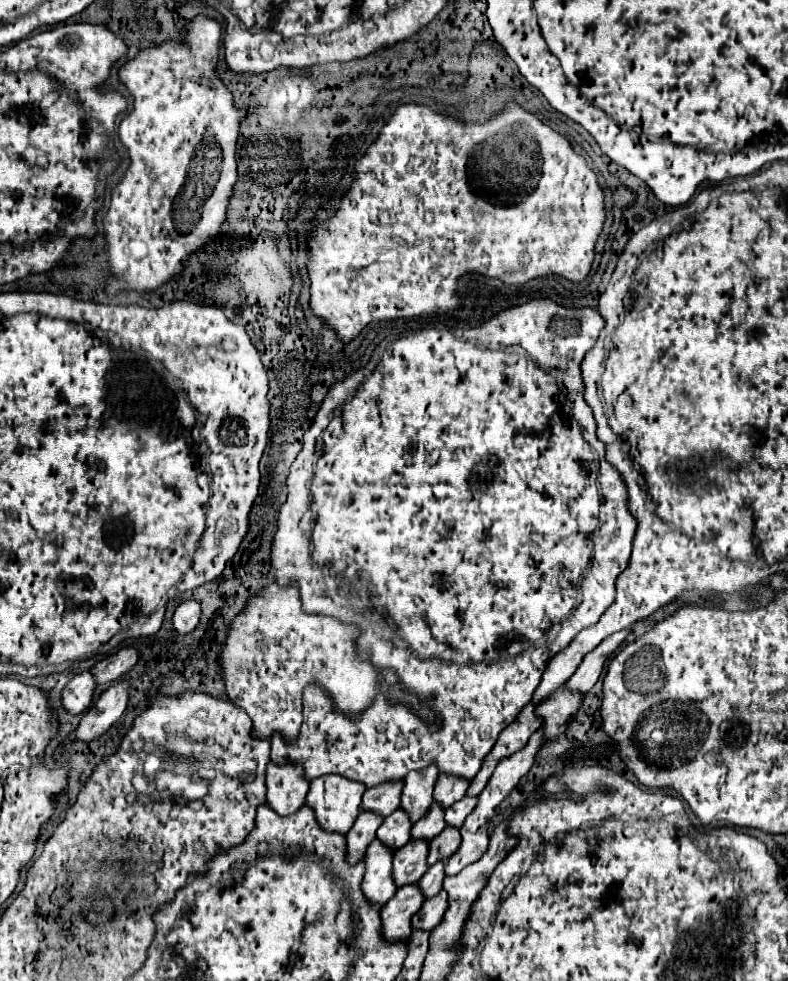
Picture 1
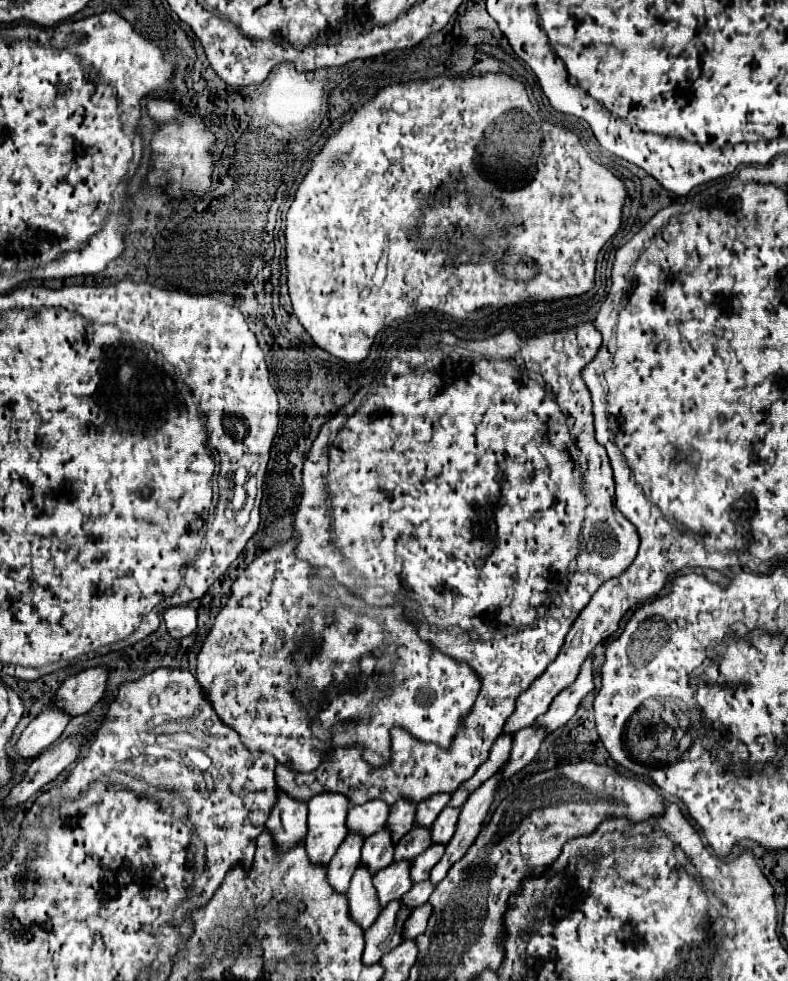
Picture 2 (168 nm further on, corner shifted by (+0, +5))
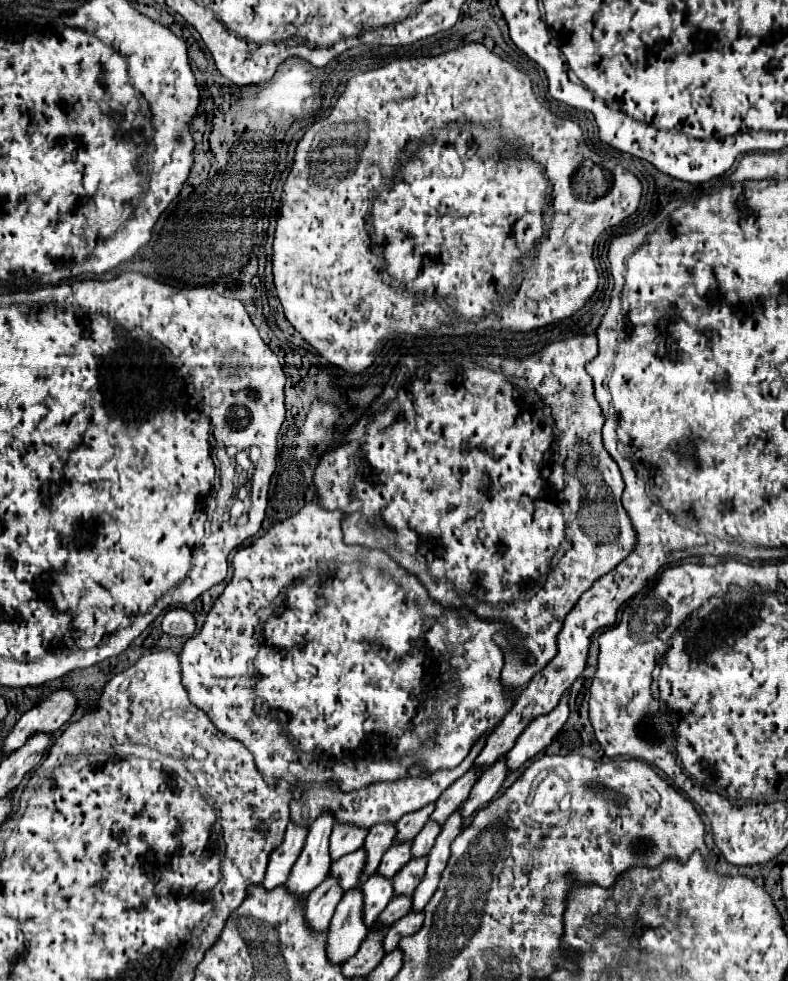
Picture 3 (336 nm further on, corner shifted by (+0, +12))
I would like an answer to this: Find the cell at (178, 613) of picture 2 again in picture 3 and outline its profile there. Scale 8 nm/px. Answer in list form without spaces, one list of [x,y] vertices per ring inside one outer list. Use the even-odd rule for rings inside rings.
[[[168,609],[164,613],[164,619],[162,619],[162,631],[168,633],[168,635],[176,635],[176,637],[188,637],[192,635],[196,629],[196,623],[194,623],[194,617],[184,611],[184,609]]]

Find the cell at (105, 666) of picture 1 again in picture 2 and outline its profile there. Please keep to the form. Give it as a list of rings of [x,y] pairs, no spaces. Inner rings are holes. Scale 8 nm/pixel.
[[[106,666],[86,668],[62,682],[62,686],[56,692],[56,700],[58,704],[66,704],[66,710],[72,716],[84,714],[104,696],[106,680],[108,680]]]

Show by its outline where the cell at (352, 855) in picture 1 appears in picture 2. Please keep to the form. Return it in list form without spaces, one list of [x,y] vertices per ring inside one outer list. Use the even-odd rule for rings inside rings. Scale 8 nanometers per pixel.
[[[348,832],[332,862],[328,864],[328,882],[334,890],[346,892],[350,886],[350,878],[360,864],[360,846],[364,844],[362,834]]]

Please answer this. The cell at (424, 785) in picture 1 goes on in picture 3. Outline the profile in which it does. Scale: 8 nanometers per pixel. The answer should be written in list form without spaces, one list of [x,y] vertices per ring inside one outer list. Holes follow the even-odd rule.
[[[372,827],[372,831],[368,831],[366,841],[364,841],[364,851],[366,851],[366,865],[364,871],[360,875],[360,881],[354,885],[354,889],[360,889],[366,879],[376,873],[382,855],[392,847],[392,835],[396,835],[396,827]]]

